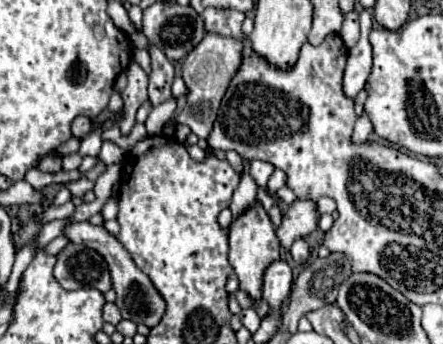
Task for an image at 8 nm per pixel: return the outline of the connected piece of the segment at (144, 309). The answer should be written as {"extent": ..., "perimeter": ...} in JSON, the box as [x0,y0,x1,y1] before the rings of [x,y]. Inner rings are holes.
{"extent":[65,222,165,326],"perimeter":[[[81,222],[81,224],[69,224],[65,228],[65,236],[69,236],[73,242],[81,240],[81,244],[85,244],[87,248],[99,252],[105,262],[109,264],[109,272],[111,272],[111,280],[113,280],[113,288],[117,292],[117,308],[121,312],[123,318],[133,320],[135,324],[143,322],[145,326],[155,326],[159,324],[161,316],[165,314],[165,302],[159,296],[159,292],[153,288],[151,280],[133,264],[133,260],[129,260],[129,254],[125,252],[125,248],[121,248],[119,240],[115,236],[111,236],[103,226],[91,226],[89,222]]]}

